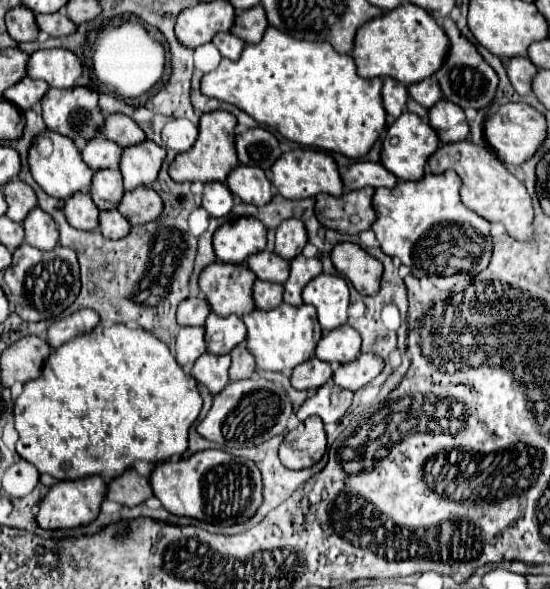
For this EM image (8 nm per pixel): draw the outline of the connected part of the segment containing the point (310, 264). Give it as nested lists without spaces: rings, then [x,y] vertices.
[[[302,254],[290,262],[290,276],[284,282],[284,302],[296,306],[302,304],[302,288],[310,278],[316,278],[322,272],[318,258],[304,258]]]

